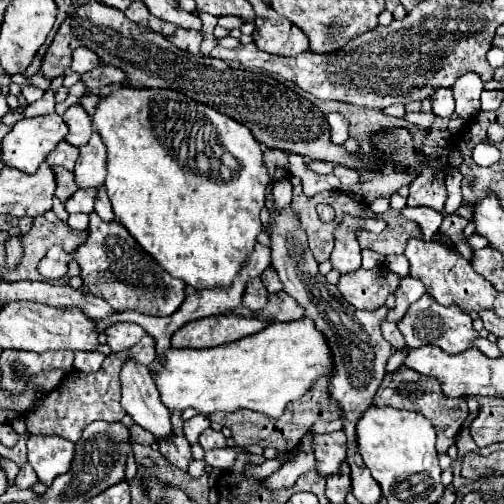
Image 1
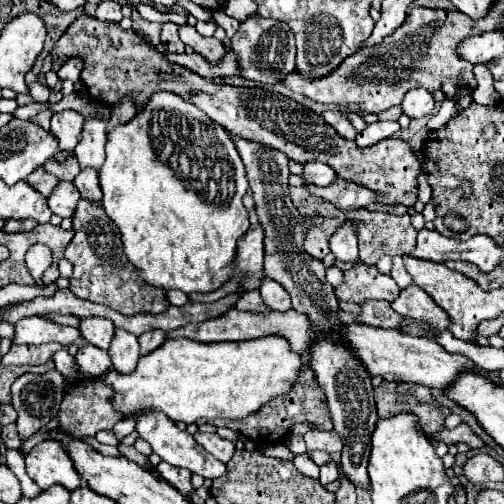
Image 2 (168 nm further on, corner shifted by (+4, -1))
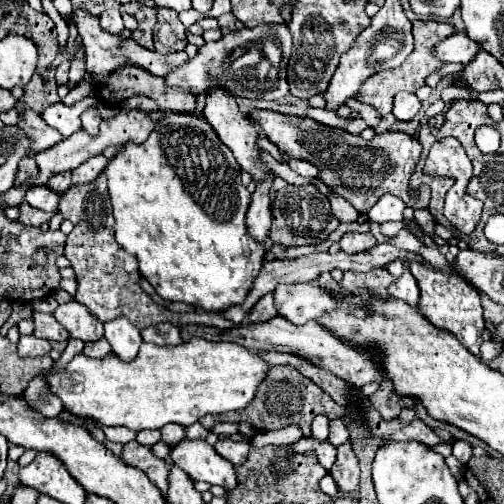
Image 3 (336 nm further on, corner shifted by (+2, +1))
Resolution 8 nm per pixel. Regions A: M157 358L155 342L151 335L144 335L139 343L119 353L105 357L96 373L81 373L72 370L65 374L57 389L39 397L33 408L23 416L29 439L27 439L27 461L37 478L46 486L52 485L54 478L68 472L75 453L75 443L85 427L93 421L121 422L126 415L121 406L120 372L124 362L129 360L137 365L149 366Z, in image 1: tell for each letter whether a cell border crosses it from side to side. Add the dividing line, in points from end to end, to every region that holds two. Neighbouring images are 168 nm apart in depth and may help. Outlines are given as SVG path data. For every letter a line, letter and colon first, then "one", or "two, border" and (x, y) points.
A: two, border (28, 435), (57, 434), (69, 439), (74, 444)

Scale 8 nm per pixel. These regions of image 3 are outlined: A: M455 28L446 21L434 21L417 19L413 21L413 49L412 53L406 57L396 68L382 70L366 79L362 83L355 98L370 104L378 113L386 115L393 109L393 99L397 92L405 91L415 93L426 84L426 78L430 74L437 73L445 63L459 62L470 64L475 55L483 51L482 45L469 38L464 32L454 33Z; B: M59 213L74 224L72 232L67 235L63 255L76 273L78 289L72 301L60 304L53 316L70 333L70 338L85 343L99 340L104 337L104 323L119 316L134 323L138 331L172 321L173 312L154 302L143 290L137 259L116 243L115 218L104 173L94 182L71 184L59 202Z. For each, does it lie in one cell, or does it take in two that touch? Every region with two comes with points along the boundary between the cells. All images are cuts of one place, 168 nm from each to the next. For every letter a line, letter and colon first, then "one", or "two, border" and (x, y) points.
A: two, border (453, 33), (443, 38), (433, 48), (433, 53), (444, 63)
B: two, border (73, 299), (83, 304), (103, 323)

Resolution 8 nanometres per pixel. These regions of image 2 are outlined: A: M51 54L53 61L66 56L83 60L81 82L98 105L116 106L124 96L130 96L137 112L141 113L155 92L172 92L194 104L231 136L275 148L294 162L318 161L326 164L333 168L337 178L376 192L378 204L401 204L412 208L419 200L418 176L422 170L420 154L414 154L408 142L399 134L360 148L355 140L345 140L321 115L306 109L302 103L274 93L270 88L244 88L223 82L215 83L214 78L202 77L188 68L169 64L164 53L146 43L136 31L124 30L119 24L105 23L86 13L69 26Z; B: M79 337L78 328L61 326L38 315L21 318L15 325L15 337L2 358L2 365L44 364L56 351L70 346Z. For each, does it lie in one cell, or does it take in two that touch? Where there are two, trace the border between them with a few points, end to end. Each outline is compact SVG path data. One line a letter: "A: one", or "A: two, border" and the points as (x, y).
A: one
B: two, border (12, 343), (37, 345), (55, 341), (62, 347)

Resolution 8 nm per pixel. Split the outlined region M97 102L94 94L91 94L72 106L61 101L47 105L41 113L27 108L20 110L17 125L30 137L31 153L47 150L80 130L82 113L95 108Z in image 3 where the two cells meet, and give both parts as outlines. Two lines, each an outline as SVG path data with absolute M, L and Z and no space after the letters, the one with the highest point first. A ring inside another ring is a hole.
M94 94L76 102L72 106L56 102L47 105L47 108L41 112L42 119L51 126L53 131L58 131L63 139L69 138L74 132L81 129L81 115L85 110L95 108L97 99Z
M24 108L20 110L17 125L30 137L32 154L47 150L47 148L58 144L63 139L58 131L53 131L52 127L46 124L41 113L31 109Z

